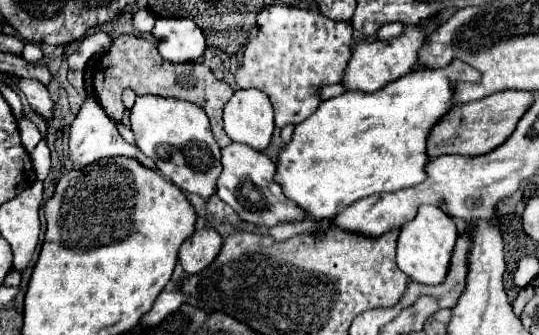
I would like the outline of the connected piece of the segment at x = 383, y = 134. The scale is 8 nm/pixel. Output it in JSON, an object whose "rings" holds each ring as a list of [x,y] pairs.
{"rings":[[[454,61],[444,69],[422,69],[408,73],[376,93],[342,93],[334,99],[322,101],[316,113],[312,113],[304,123],[294,127],[292,141],[278,153],[276,183],[280,183],[286,199],[296,203],[306,217],[324,223],[332,223],[336,211],[350,207],[352,203],[376,195],[394,193],[398,189],[414,187],[424,181],[424,167],[428,163],[426,137],[430,127],[450,109],[452,89],[458,81],[478,81],[480,73],[462,61]]]}

